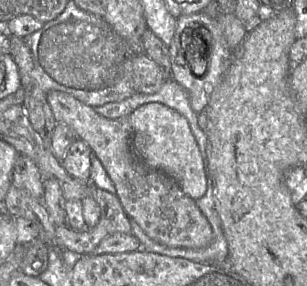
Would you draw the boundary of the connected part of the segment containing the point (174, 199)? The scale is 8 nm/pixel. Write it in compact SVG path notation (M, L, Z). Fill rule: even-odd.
M50 91L46 94L46 98L56 123L68 125L77 133L80 139L89 145L113 181L116 188L116 195L126 214L130 219L136 221L151 239L169 247L195 249L210 244L213 239L212 227L197 206L196 201L183 192L174 178L159 169L147 165L141 156L133 149L133 128L128 116L123 116L118 119L108 119L98 114L93 107L61 91Z

